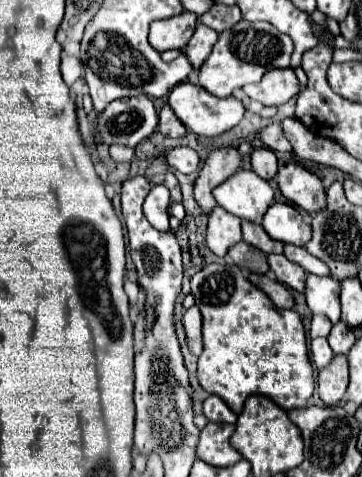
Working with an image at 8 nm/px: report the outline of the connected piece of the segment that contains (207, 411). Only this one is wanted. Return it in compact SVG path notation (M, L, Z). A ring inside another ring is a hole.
M210 395L204 401L204 415L208 417L208 421L224 421L224 423L236 423L236 415L228 409L228 405L218 399L216 395Z

